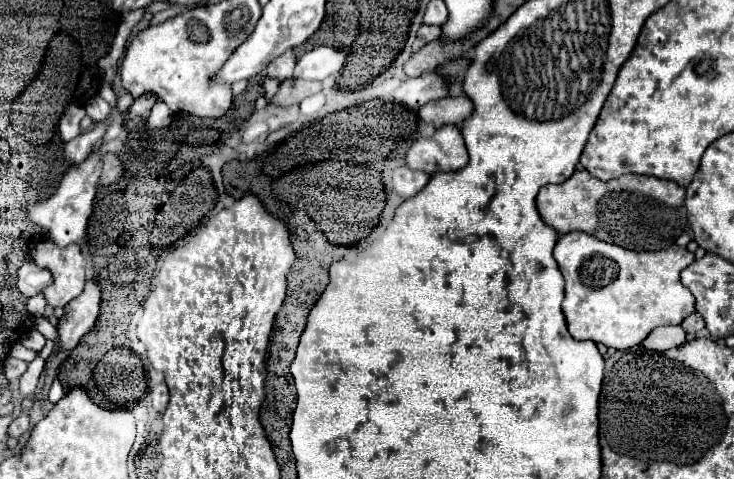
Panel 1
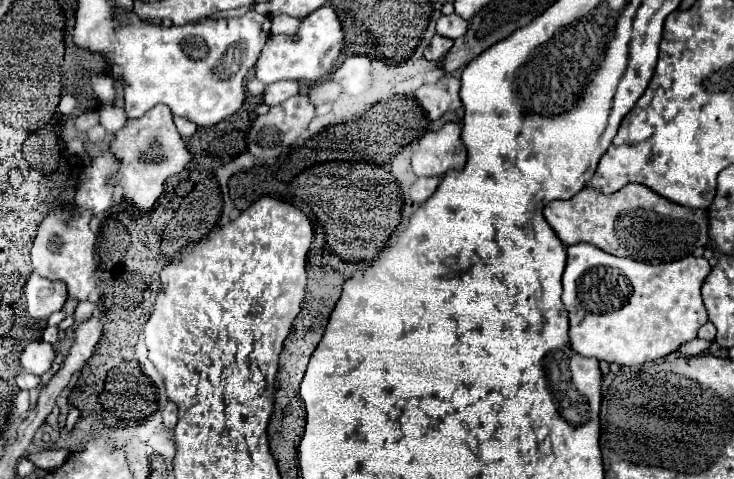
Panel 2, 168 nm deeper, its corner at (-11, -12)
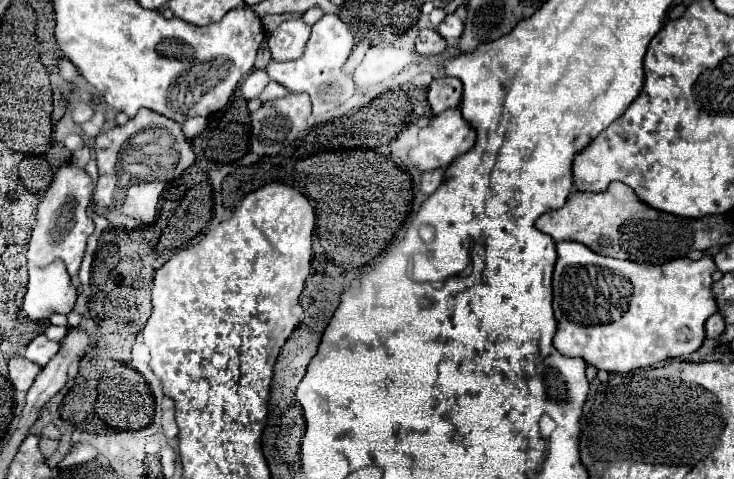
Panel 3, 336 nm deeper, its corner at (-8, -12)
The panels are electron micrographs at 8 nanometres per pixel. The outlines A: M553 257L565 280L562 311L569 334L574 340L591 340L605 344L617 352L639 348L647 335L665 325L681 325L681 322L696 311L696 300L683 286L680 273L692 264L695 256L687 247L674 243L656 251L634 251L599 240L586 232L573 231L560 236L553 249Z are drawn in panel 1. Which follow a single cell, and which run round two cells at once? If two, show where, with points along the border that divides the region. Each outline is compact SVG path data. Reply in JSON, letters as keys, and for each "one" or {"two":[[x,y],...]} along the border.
{"A":"one"}

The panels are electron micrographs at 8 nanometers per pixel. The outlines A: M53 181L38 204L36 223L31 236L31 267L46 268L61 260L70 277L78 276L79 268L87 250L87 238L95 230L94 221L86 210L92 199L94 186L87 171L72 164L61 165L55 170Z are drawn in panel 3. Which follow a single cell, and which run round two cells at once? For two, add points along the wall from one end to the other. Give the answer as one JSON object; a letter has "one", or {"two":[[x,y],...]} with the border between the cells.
{"A":"one"}

